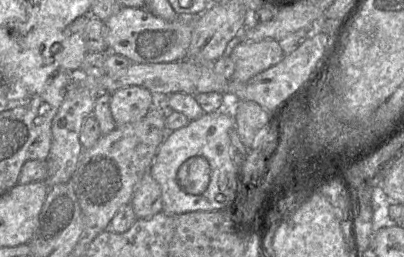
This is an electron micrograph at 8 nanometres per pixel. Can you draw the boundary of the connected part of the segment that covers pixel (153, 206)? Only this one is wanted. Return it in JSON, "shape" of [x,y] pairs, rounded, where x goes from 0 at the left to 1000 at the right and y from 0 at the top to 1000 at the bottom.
{"shape":[[[364,665],[334,735],[322,782],[339,852],[403,825],[399,728]]]}

